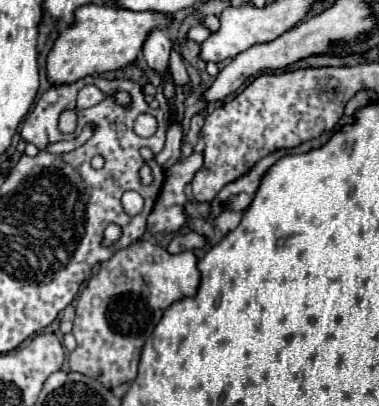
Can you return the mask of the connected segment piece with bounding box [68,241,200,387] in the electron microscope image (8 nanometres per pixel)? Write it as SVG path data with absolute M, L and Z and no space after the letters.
M136 241L100 263L100 271L88 281L76 303L72 333L78 347L70 353L70 371L100 377L106 387L134 381L144 341L154 331L164 309L182 297L196 295L200 283L196 261L192 251L168 255L156 243Z

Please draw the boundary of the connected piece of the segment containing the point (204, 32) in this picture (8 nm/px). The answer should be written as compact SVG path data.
M194 25L194 27L190 27L188 29L188 33L186 33L186 39L190 39L190 41L196 41L196 43L204 43L206 39L208 39L208 29L206 27L202 27L202 25Z

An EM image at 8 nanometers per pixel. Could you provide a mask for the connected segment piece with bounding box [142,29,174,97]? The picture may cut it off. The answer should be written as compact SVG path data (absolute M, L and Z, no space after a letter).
M152 29L144 41L144 47L142 47L142 53L144 53L144 59L146 63L158 71L164 81L166 81L166 89L164 89L164 95L166 97L174 97L174 83L168 81L168 57L170 57L170 49L172 49L172 41L170 37L166 35L164 29Z

